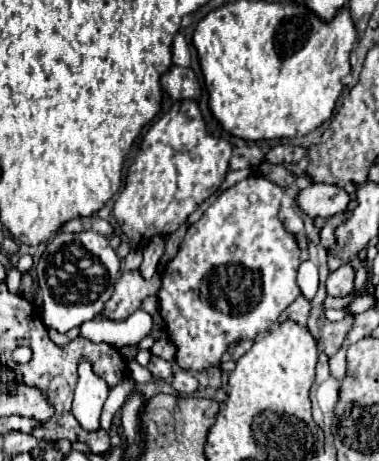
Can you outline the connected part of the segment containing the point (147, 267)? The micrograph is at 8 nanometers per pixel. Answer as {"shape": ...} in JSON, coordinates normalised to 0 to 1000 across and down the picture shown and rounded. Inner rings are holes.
{"shape":[[[404,514],[404,523],[377,540],[377,570],[372,570],[372,584],[367,584],[377,605],[404,601],[404,592],[414,584],[414,570],[420,570],[420,562],[430,553],[430,536],[435,536],[435,523],[425,523],[425,518],[409,523],[409,514]]]}

